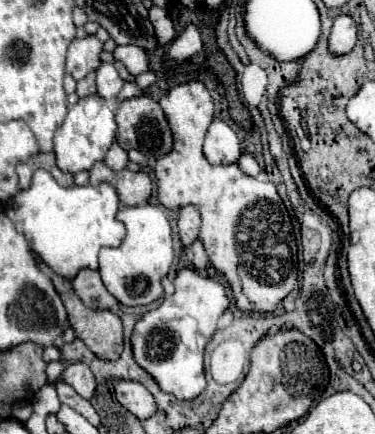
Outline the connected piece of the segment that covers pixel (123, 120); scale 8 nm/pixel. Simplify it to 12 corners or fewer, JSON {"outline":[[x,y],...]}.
{"outline":[[147,96],[123,100],[117,144],[161,158],[173,136],[161,106]]}

